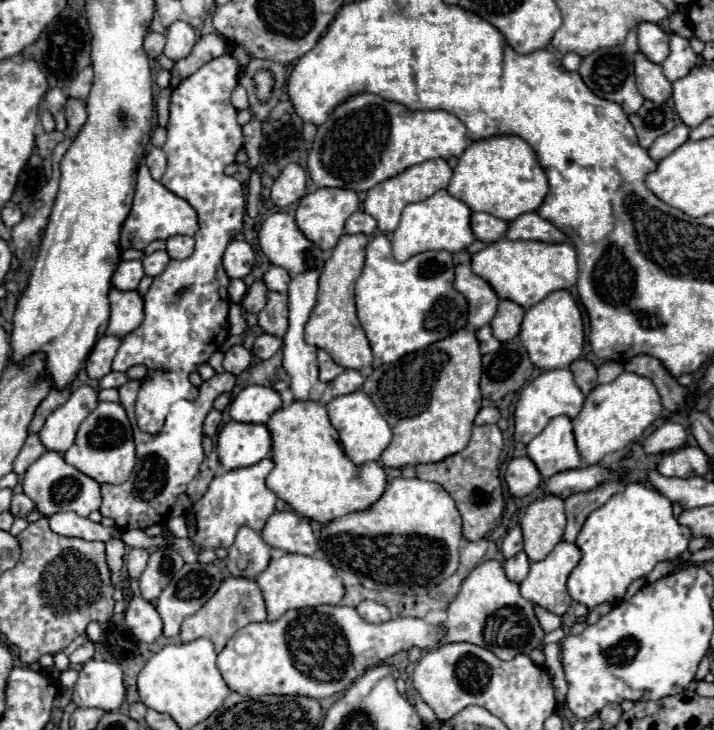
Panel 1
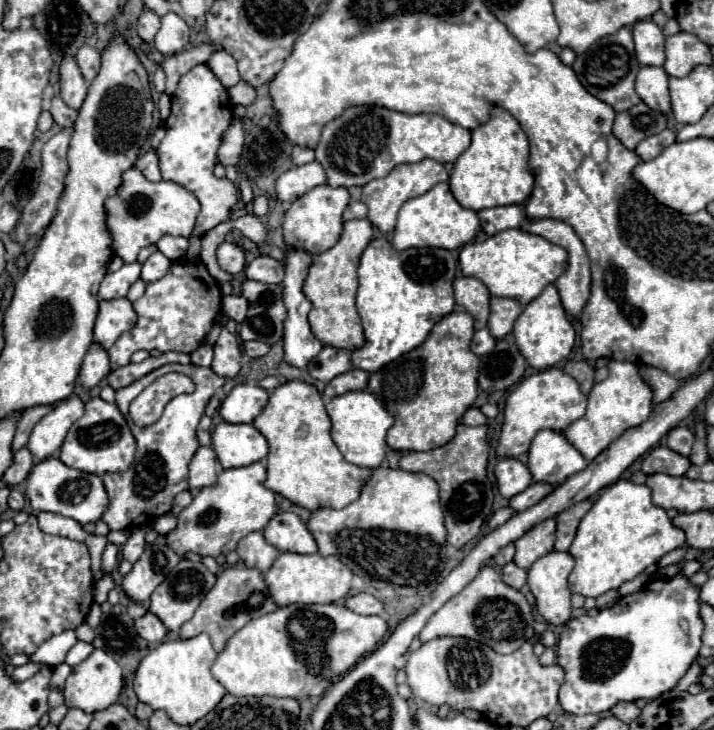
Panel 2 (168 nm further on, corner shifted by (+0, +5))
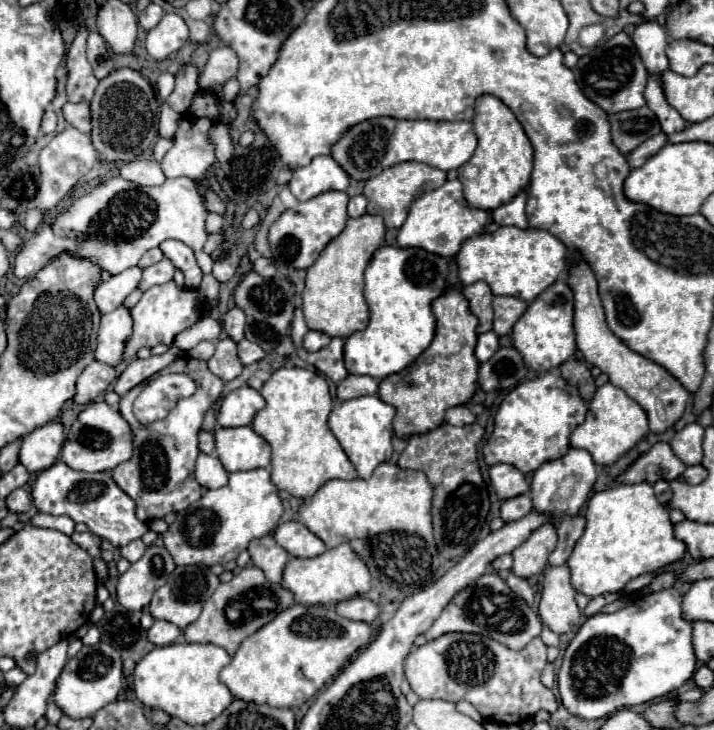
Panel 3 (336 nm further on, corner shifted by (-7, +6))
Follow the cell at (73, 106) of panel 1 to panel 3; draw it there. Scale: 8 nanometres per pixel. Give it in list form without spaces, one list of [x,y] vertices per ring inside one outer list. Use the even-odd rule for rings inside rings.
[[[83,28],[75,36],[73,44],[67,50],[67,68],[69,68],[69,80],[67,80],[67,96],[69,102],[91,102],[93,92],[97,88],[97,78],[93,76],[93,70],[85,56],[85,42],[87,42],[89,30]]]

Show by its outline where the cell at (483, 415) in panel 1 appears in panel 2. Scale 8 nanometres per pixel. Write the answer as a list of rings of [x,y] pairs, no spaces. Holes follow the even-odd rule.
[[[470,407],[470,409],[464,413],[462,423],[466,423],[466,425],[484,425],[484,423],[486,423],[486,415],[484,415],[478,407]]]

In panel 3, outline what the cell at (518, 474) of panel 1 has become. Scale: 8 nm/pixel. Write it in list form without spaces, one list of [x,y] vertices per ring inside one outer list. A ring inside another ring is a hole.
[[[509,464],[491,466],[489,478],[491,478],[491,484],[493,484],[499,500],[509,500],[509,498],[529,492],[527,478],[515,466],[509,466]]]

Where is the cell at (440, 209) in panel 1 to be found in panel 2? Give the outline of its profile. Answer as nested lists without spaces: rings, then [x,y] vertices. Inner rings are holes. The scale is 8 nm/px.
[[[438,183],[428,193],[408,199],[398,211],[398,225],[394,229],[392,245],[398,251],[410,247],[442,247],[442,249],[460,249],[470,243],[480,231],[478,213],[462,207],[450,193],[448,183]]]

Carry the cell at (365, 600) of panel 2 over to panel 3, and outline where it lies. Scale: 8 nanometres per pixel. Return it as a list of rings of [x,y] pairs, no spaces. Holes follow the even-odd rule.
[[[351,598],[351,600],[339,602],[339,604],[335,604],[335,612],[347,620],[367,622],[367,624],[371,624],[379,616],[377,604],[367,598]]]

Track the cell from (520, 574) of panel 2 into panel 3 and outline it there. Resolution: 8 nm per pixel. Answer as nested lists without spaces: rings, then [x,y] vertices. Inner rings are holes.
[[[509,574],[507,586],[513,590],[513,594],[517,594],[519,598],[523,598],[529,606],[533,604],[535,594],[533,594],[533,590],[531,590],[531,586],[529,586],[529,582],[527,582],[525,578],[519,578],[519,576],[515,576],[515,574]]]

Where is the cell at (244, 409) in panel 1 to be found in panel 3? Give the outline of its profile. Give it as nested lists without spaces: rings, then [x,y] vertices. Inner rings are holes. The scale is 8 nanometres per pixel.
[[[237,388],[229,396],[223,398],[219,414],[217,414],[217,424],[223,428],[233,428],[233,426],[249,426],[253,416],[265,406],[263,396],[249,388]]]

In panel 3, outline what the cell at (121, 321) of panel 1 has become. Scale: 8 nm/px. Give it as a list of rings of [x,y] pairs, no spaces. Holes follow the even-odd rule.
[[[119,306],[109,314],[103,314],[97,336],[95,360],[109,366],[119,366],[123,362],[123,350],[131,336],[131,328],[133,318],[129,310],[125,310],[123,306]]]

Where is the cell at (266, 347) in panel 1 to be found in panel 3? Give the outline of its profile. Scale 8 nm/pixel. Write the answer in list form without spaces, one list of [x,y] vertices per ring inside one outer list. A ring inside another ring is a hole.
[[[243,338],[241,342],[237,342],[237,356],[239,356],[241,364],[249,366],[249,364],[253,364],[253,362],[261,360],[261,358],[265,356],[265,352],[263,352],[263,348],[261,348],[259,344],[249,342],[249,340],[245,340],[245,338]]]

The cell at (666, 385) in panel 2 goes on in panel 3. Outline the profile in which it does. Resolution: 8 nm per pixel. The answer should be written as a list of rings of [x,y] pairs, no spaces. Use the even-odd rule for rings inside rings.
[[[585,262],[573,264],[567,270],[567,284],[571,286],[575,294],[575,336],[577,336],[577,348],[585,356],[585,360],[593,366],[597,366],[601,372],[609,376],[609,382],[623,388],[629,398],[633,398],[647,414],[649,430],[655,434],[667,432],[685,412],[689,392],[679,384],[677,378],[673,378],[665,368],[655,364],[649,358],[643,358],[641,354],[627,348],[609,328],[605,322],[603,306],[597,294],[597,280],[591,272],[591,268]]]

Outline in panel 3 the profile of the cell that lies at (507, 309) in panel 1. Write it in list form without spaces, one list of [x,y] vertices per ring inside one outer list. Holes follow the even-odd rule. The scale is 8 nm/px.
[[[495,296],[493,298],[493,310],[495,310],[495,320],[493,320],[493,332],[497,336],[509,334],[513,324],[521,318],[525,312],[527,302],[511,296]]]

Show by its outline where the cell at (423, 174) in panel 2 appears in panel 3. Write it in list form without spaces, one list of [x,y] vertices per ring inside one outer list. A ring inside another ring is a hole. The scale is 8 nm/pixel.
[[[401,162],[401,164],[395,164],[387,170],[383,170],[381,174],[369,178],[365,182],[365,188],[363,188],[363,196],[367,198],[367,212],[369,214],[377,214],[385,220],[385,226],[387,228],[401,228],[403,222],[407,220],[407,214],[409,214],[409,206],[413,202],[413,198],[419,194],[425,194],[427,190],[435,190],[439,186],[443,186],[443,182],[447,180],[447,174],[439,168],[431,168],[427,164],[421,164],[421,162]]]

